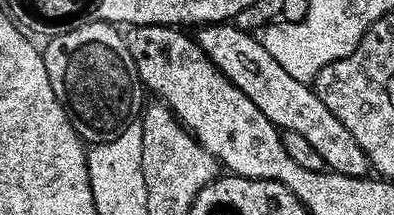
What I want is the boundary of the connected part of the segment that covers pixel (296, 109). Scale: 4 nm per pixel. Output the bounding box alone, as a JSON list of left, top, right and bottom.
[196,22,371,176]

